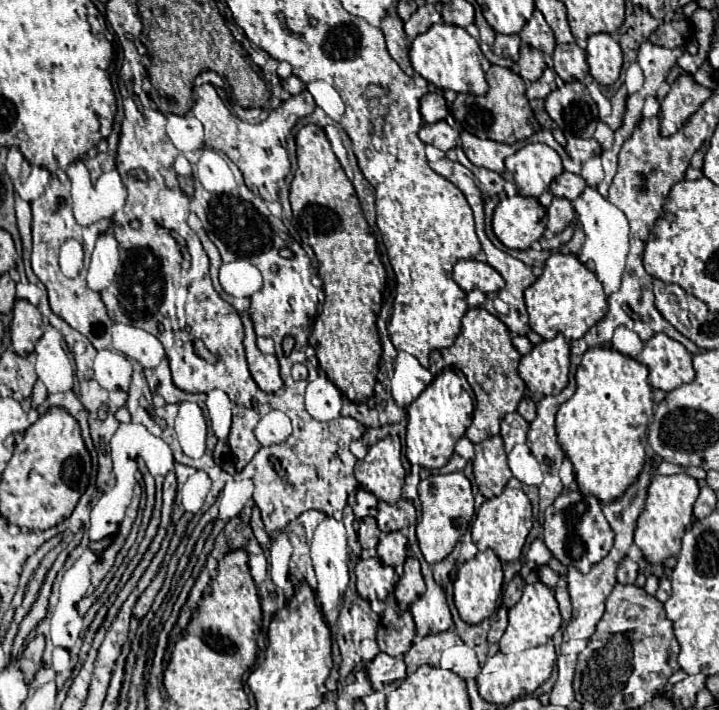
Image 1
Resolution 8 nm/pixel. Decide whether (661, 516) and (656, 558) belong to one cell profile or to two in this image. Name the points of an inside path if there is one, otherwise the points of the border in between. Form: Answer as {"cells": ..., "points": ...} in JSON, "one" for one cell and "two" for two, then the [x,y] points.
{"cells":"one","points":[[661,537]]}

